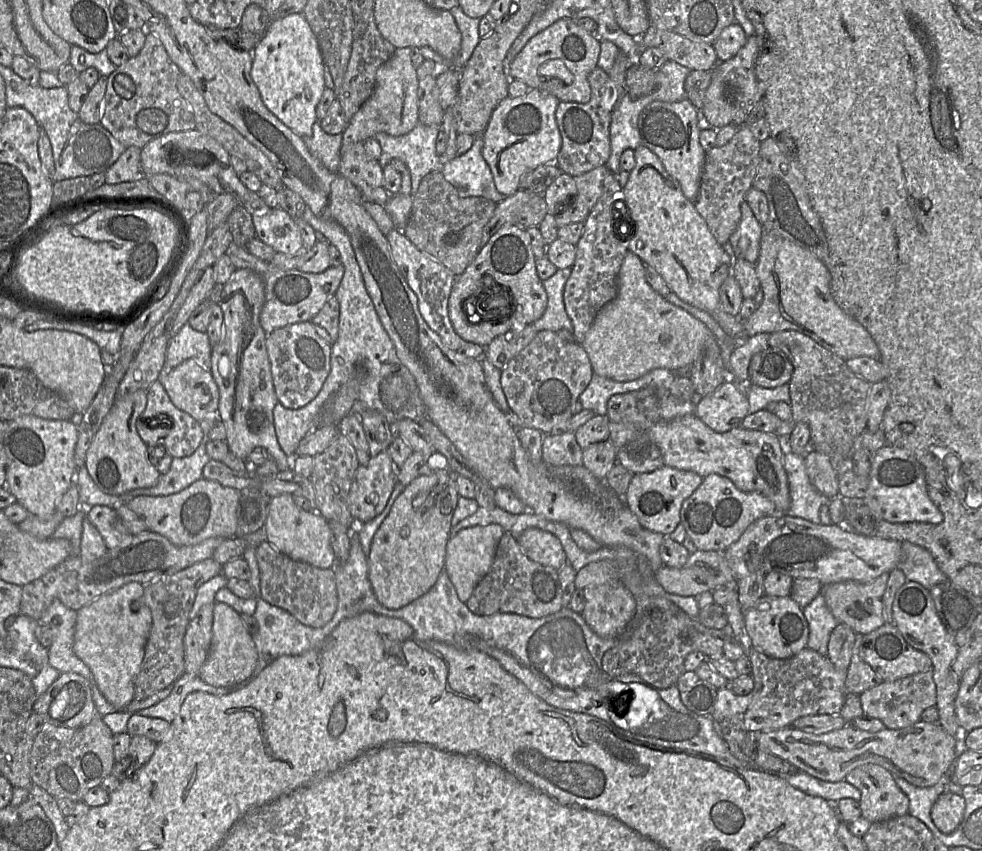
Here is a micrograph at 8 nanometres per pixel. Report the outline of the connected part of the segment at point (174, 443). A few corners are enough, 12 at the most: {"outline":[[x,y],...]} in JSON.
{"outline":[[158,379],[136,429],[147,446],[190,456],[205,439]]}

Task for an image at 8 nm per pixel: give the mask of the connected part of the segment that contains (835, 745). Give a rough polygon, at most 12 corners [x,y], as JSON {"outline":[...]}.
{"outline":[[923,720],[868,732],[748,733],[828,782],[876,764],[916,787],[951,773],[960,738]]}

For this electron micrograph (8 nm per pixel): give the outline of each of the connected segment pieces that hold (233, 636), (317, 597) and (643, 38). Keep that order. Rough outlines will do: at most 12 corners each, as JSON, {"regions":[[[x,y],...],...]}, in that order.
{"regions":[[[215,602],[199,677],[214,687],[249,679],[258,654],[240,614]],[[267,540],[256,549],[263,600],[319,628],[336,577]],[[650,24],[638,38],[692,70],[718,62],[712,44]]]}

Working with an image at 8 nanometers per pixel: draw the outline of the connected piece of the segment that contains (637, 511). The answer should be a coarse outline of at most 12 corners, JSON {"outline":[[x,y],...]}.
{"outline":[[664,465],[634,474],[623,498],[668,536],[703,477]]}

